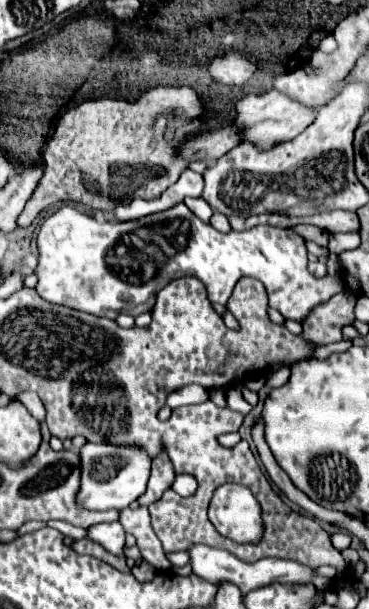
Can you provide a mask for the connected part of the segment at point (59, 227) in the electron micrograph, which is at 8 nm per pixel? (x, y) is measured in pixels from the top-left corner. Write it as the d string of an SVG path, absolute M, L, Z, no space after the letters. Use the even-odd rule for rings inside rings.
M178 204L166 212L150 214L140 220L130 222L98 222L96 218L78 212L72 206L62 206L58 212L54 212L50 218L44 220L40 234L38 234L38 294L52 302L52 304L64 304L68 308L76 308L80 312L88 312L94 316L110 318L114 320L118 314L126 312L132 316L138 316L142 312L150 312L156 294L174 278L182 276L196 276L206 284L208 298L216 304L226 306L234 284L242 276L250 276L260 280L266 286L270 308L278 310L284 318L304 322L308 314L322 302L330 300L334 294L340 292L340 280L324 276L316 278L308 272L308 250L306 240L296 234L294 230L282 230L268 224L254 226L252 230L244 232L218 232L210 224L202 222L198 216L194 216L186 204Z

